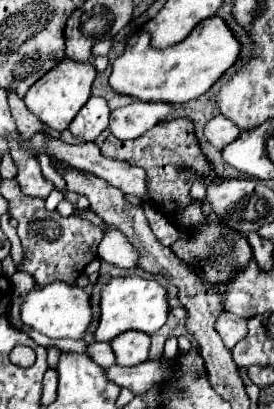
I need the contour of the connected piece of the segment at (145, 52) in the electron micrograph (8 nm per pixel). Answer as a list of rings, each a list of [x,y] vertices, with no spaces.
[[[212,16],[200,22],[192,34],[164,50],[150,46],[150,36],[144,30],[138,30],[126,44],[124,54],[112,64],[110,86],[120,94],[130,94],[138,100],[152,102],[170,102],[186,104],[202,94],[206,94],[222,74],[232,68],[240,56],[242,44],[230,30],[224,18]]]

